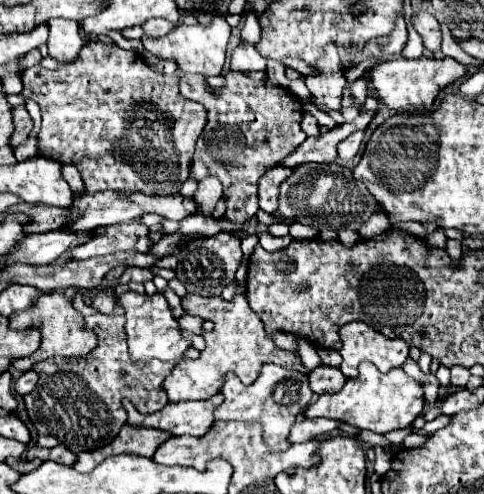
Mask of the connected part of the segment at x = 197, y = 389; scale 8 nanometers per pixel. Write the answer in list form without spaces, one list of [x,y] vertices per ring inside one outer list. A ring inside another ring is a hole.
[[[186,293],[186,297],[182,297],[182,305],[190,315],[198,315],[198,317],[214,323],[212,337],[214,337],[214,345],[218,345],[218,349],[206,346],[198,359],[182,359],[178,363],[178,367],[164,381],[164,389],[168,393],[170,403],[210,399],[212,395],[216,395],[222,389],[224,375],[230,371],[236,373],[244,385],[248,385],[260,375],[260,369],[266,363],[274,363],[284,369],[296,369],[296,371],[302,369],[302,361],[296,353],[280,349],[266,335],[264,323],[250,309],[246,295],[236,295],[232,301],[224,301],[222,297],[200,297],[200,295]],[[204,299],[206,299],[206,303],[204,303]],[[208,299],[210,299],[210,303],[208,303]]]

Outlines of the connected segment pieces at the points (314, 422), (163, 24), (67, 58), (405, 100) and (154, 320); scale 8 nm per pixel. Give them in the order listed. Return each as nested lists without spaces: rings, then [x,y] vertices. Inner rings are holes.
[[[304,419],[294,423],[292,431],[290,431],[290,443],[302,443],[302,441],[310,441],[314,437],[326,435],[334,429],[338,429],[340,421],[334,419]]]
[[[148,19],[144,23],[146,35],[152,35],[152,37],[162,37],[162,35],[170,33],[174,27],[176,27],[176,23],[170,23],[166,19]]]
[[[50,19],[48,21],[48,53],[62,65],[78,59],[84,39],[80,35],[80,23],[70,19]]]
[[[420,57],[420,59],[392,59],[392,61],[384,61],[378,63],[376,69],[370,75],[372,87],[378,93],[378,99],[394,109],[394,111],[406,111],[406,113],[420,113],[420,111],[428,111],[432,107],[432,103],[436,101],[438,93],[468,75],[466,65],[444,57],[444,59],[428,59],[428,57]]]
[[[128,291],[118,299],[120,305],[126,309],[126,335],[128,335],[128,349],[134,361],[140,359],[182,359],[184,351],[190,347],[190,341],[182,335],[176,317],[170,311],[170,305],[162,293],[144,295]]]

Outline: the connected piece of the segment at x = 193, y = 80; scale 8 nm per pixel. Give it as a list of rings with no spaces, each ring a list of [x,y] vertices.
[[[228,73],[226,75],[226,87],[218,89],[220,95],[212,95],[206,91],[206,79],[202,75],[182,75],[182,85],[180,93],[192,101],[202,103],[208,109],[208,123],[206,129],[202,131],[202,137],[198,139],[194,159],[192,159],[192,171],[190,177],[196,181],[214,175],[222,181],[224,185],[224,195],[228,201],[228,211],[226,219],[232,223],[246,223],[250,217],[256,215],[258,207],[258,179],[266,173],[266,169],[272,169],[280,165],[284,157],[288,157],[298,145],[304,143],[306,133],[300,129],[302,121],[302,101],[296,99],[296,95],[284,87],[270,85],[268,79],[254,81],[246,77],[244,73]]]

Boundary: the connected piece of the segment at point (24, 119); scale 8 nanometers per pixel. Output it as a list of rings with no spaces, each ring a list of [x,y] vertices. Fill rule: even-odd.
[[[24,105],[14,107],[14,125],[16,125],[16,131],[12,135],[12,143],[10,143],[12,147],[24,143],[28,139],[30,131],[32,131],[32,119],[30,119],[30,115],[28,115]]]

